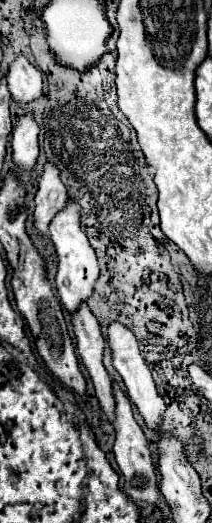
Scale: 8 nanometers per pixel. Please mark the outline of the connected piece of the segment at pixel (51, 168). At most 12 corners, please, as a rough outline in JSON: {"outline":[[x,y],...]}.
{"outline":[[46,162],[34,208],[36,228],[48,224],[68,202],[58,168]]}

